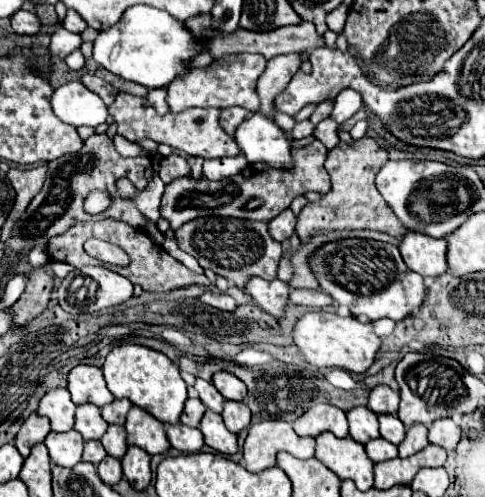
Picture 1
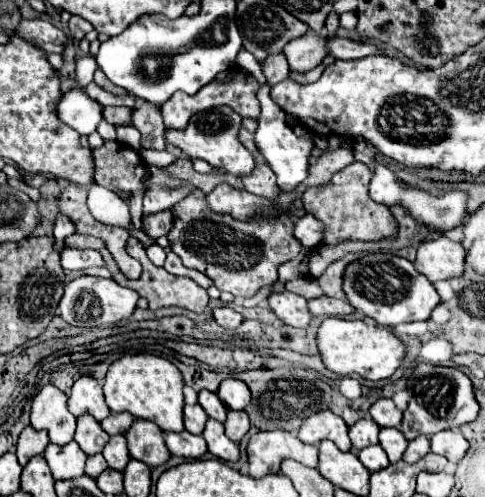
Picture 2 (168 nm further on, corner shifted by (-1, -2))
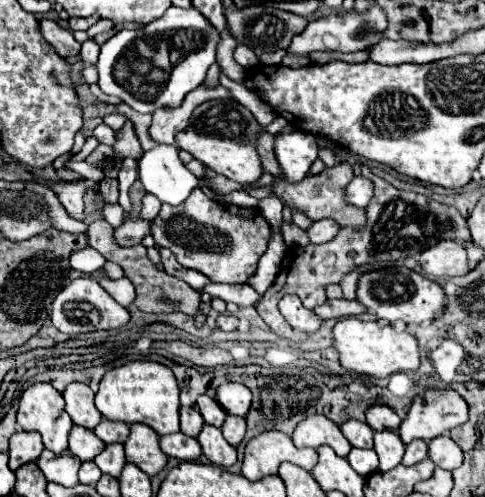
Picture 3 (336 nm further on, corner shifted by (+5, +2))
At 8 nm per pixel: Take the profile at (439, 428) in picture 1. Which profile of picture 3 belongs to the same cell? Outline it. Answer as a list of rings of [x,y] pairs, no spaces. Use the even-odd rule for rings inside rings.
[[[443,434],[443,436],[437,436],[437,438],[429,440],[429,458],[439,468],[455,470],[463,462],[463,452],[447,434]]]

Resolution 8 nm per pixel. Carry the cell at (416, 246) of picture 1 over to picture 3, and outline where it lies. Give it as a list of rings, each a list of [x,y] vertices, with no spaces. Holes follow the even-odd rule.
[[[441,240],[435,246],[421,252],[419,264],[423,266],[429,278],[437,278],[437,276],[451,278],[451,276],[463,276],[469,272],[467,252],[463,244],[455,240]]]

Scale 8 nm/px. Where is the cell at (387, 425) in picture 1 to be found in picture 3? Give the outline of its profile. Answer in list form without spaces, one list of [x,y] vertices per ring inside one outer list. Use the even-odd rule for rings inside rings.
[[[375,432],[375,452],[379,456],[379,470],[387,472],[401,464],[405,444],[397,432]]]

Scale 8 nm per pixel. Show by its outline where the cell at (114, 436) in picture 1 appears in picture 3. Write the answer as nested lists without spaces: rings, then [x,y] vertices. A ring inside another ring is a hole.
[[[107,444],[105,450],[95,458],[97,466],[101,468],[101,472],[117,478],[125,466],[125,454],[123,454],[123,446],[121,444]]]

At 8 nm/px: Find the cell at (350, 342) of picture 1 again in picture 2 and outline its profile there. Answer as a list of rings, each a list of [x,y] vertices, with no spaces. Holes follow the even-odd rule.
[[[327,318],[317,332],[319,352],[325,366],[339,374],[351,376],[359,374],[365,380],[387,380],[395,374],[395,370],[403,364],[407,348],[403,340],[399,340],[389,328],[371,326],[363,320],[347,320],[347,318]]]

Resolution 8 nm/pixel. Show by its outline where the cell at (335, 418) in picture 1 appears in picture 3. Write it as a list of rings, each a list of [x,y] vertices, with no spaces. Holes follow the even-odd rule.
[[[311,414],[305,420],[301,420],[293,430],[293,444],[297,448],[317,448],[329,444],[339,456],[347,456],[351,450],[351,444],[341,434],[339,426],[323,414]]]

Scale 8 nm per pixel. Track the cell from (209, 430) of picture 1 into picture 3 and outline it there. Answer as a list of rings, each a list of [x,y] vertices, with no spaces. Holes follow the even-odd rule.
[[[205,424],[203,430],[201,430],[201,434],[197,436],[197,440],[199,440],[201,448],[203,448],[203,454],[205,454],[213,464],[223,466],[223,468],[235,464],[237,452],[235,452],[235,448],[223,438],[223,434],[221,434],[219,428],[213,428],[211,424]]]

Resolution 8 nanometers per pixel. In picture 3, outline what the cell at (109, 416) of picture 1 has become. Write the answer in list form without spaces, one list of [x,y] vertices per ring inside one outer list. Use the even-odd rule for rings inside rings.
[[[101,420],[97,424],[97,428],[93,430],[105,444],[113,444],[113,442],[125,442],[129,436],[129,426],[121,424],[121,422],[113,422],[113,420]]]

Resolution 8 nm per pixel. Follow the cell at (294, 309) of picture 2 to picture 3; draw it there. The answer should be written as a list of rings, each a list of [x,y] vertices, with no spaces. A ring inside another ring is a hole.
[[[287,294],[279,300],[279,312],[293,328],[297,328],[301,332],[307,332],[307,334],[319,330],[319,326],[323,322],[319,316],[315,316],[313,310],[305,308],[301,304],[299,296],[293,296],[293,294]]]

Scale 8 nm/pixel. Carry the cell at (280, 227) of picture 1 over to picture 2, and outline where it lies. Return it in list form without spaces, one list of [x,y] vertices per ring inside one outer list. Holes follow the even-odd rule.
[[[305,214],[295,222],[295,236],[305,248],[317,248],[323,240],[323,232],[325,232],[323,222],[319,222],[311,214]]]

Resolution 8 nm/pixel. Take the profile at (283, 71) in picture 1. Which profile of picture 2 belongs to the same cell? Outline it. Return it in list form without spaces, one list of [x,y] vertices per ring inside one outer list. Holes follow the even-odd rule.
[[[307,32],[303,38],[291,40],[287,48],[283,48],[289,68],[295,72],[307,72],[321,64],[323,58],[329,54],[329,40],[331,36],[321,36],[317,32]]]

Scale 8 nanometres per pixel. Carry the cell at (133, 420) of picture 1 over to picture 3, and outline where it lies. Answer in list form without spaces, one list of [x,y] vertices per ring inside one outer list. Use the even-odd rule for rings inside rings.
[[[131,424],[125,446],[127,462],[137,464],[147,476],[155,476],[165,464],[167,456],[159,448],[159,434],[145,424]]]

